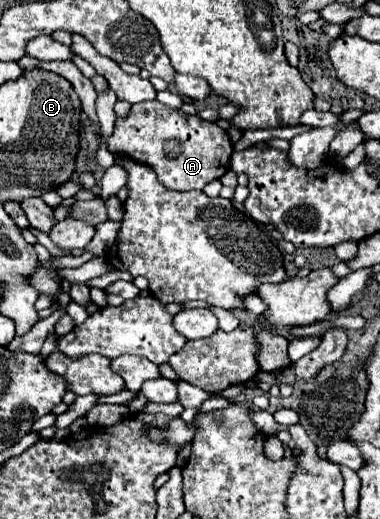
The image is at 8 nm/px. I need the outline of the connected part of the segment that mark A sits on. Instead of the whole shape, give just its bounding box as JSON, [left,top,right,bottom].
[108,101,232,191]

